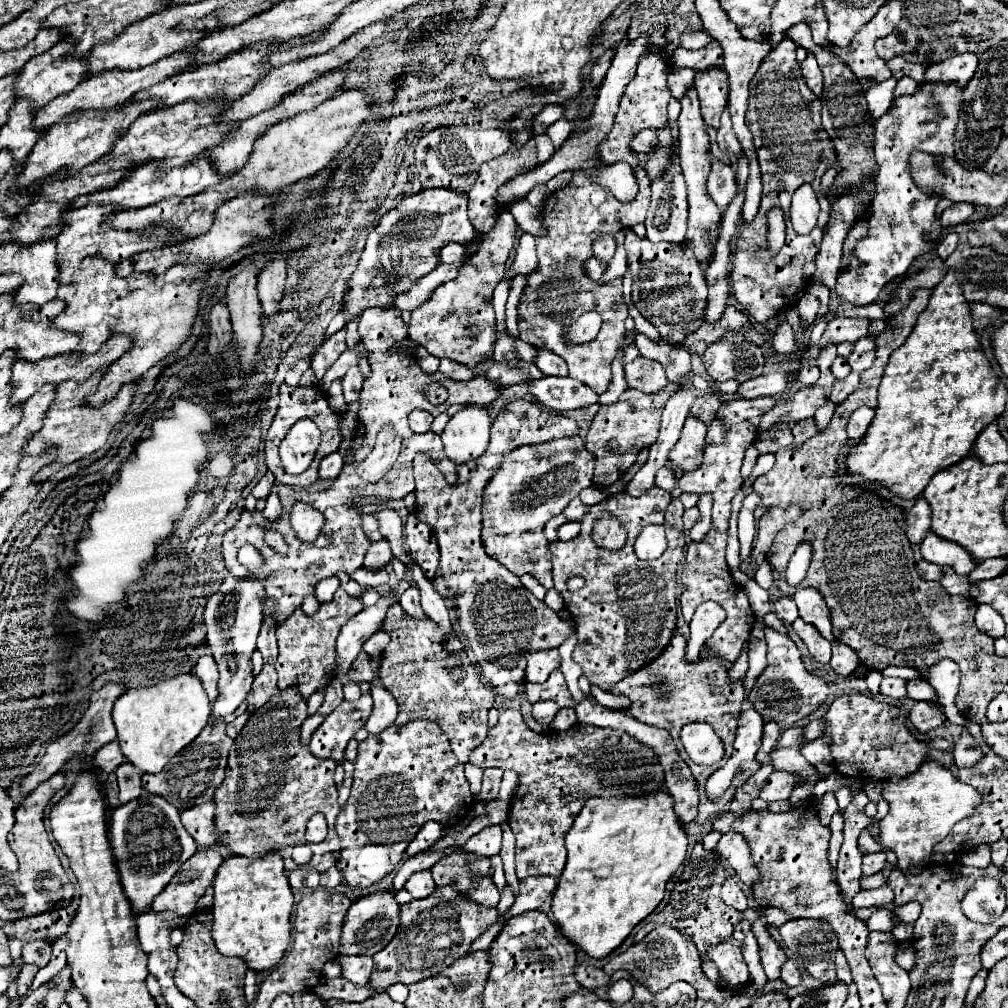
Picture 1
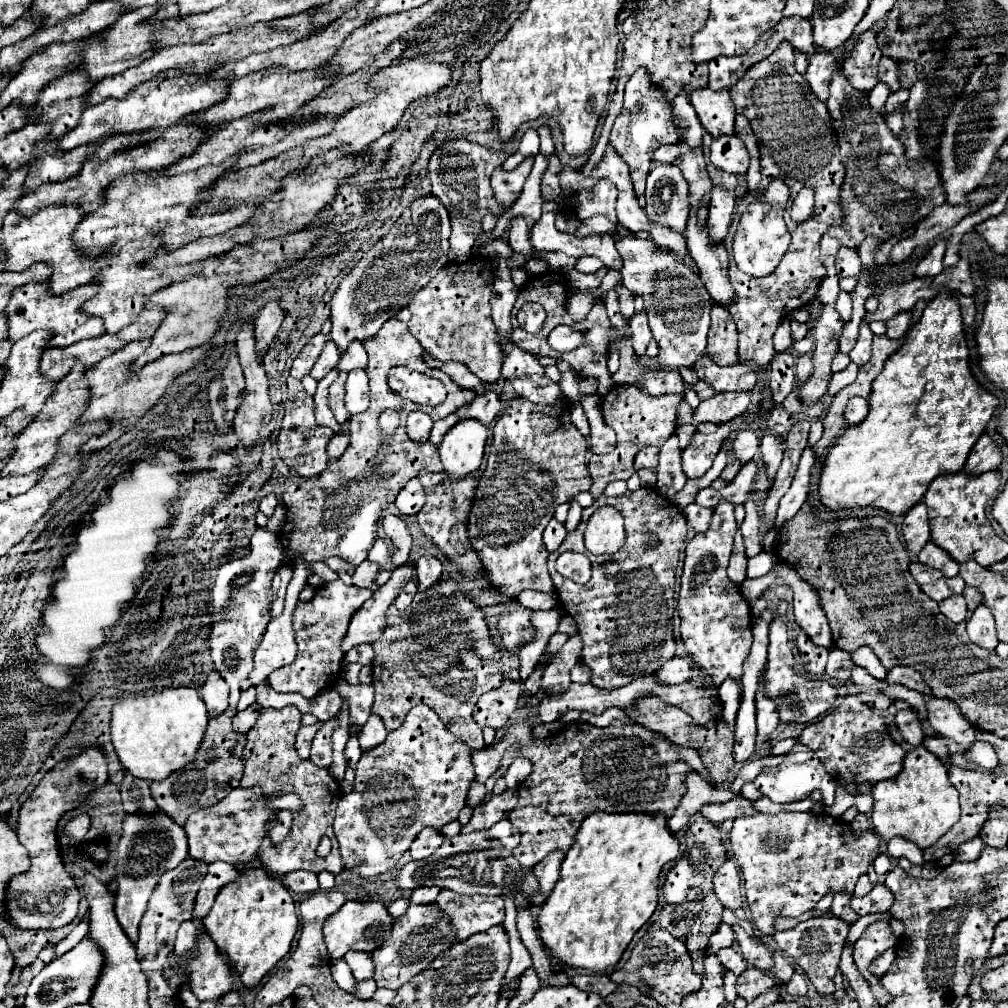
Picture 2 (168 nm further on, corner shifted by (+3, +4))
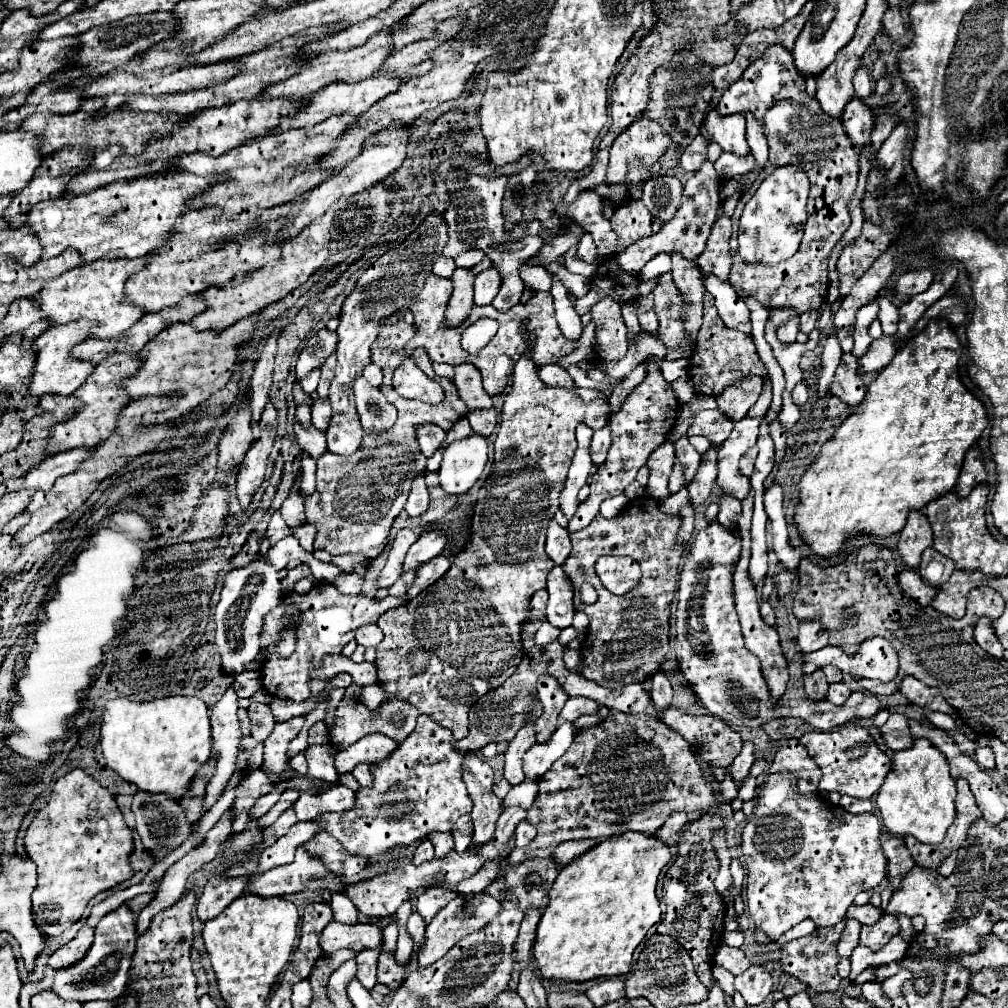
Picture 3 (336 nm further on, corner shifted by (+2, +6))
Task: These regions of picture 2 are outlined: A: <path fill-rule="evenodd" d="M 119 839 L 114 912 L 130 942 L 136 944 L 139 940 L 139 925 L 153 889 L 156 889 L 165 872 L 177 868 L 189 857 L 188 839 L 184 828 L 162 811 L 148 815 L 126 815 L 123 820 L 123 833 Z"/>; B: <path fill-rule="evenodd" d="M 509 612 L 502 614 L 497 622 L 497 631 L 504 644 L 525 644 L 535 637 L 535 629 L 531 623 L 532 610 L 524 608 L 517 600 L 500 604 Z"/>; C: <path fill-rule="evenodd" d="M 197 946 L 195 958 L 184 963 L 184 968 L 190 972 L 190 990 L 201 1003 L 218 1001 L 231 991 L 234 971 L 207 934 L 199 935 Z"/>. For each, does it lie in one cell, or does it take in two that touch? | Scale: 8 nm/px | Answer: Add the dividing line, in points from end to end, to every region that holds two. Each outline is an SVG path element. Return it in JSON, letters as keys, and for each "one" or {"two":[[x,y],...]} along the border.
{"A":"one","B":"one","C":"one"}

